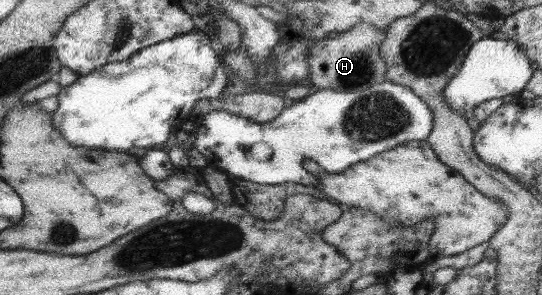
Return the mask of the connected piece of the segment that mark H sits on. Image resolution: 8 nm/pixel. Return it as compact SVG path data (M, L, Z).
M358 23L352 29L329 36L308 47L308 78L319 89L356 92L385 80L384 61L380 58L380 44L386 38L386 28L376 29L368 23Z

